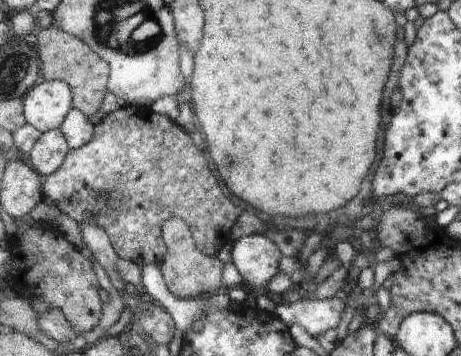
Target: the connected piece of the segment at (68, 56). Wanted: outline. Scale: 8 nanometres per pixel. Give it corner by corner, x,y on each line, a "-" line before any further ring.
54,26
39,30
36,35
36,47
41,53
42,76
44,81
60,80
69,85
73,94
73,106
90,118
98,113
98,108
106,96
106,80
108,79
108,62
76,36
56,29

